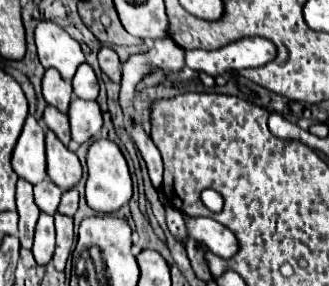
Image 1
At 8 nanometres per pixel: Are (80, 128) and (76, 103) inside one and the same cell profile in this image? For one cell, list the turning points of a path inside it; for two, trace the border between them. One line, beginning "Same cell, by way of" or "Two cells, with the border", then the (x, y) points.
Same cell, by way of (78, 116)

